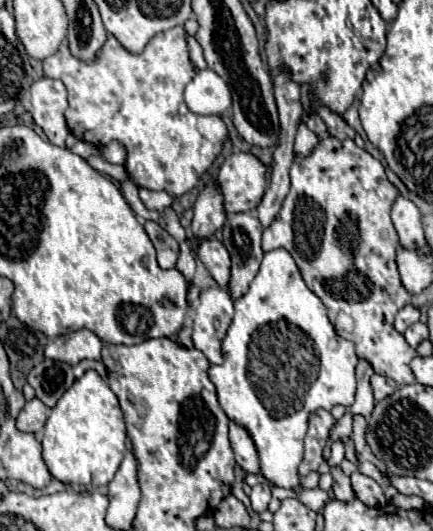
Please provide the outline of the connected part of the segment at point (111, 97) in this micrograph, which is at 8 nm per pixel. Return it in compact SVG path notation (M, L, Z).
M175 26L171 30L155 34L151 42L145 46L145 50L139 54L131 54L119 44L115 36L107 34L105 44L91 62L75 58L69 46L63 42L51 58L43 60L43 70L45 76L59 78L67 88L69 108L65 110L65 120L69 130L79 140L89 142L93 146L105 146L111 140L121 142L127 150L125 170L139 188L165 190L173 198L183 196L203 178L203 174L209 170L209 166L223 150L223 144L227 140L225 122L219 116L193 114L183 100L183 90L197 72L197 68L189 60L183 26Z

